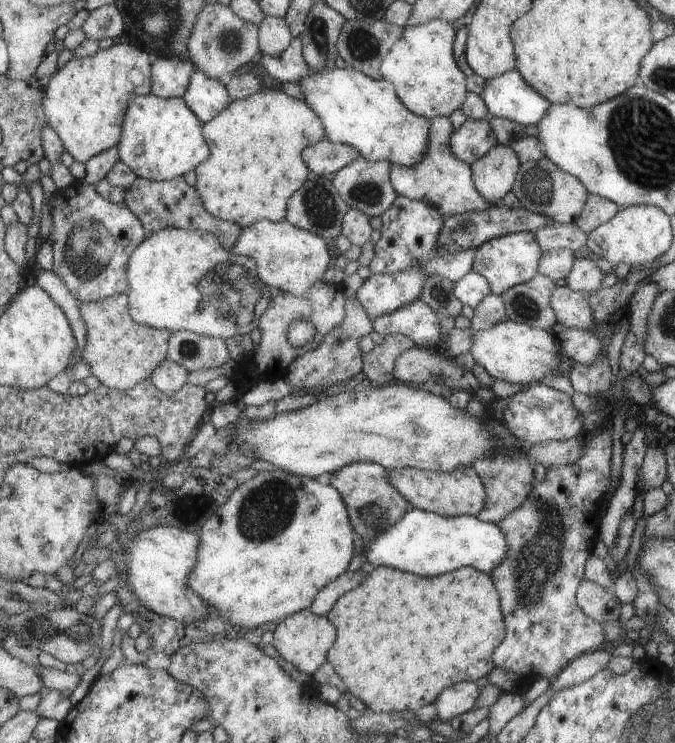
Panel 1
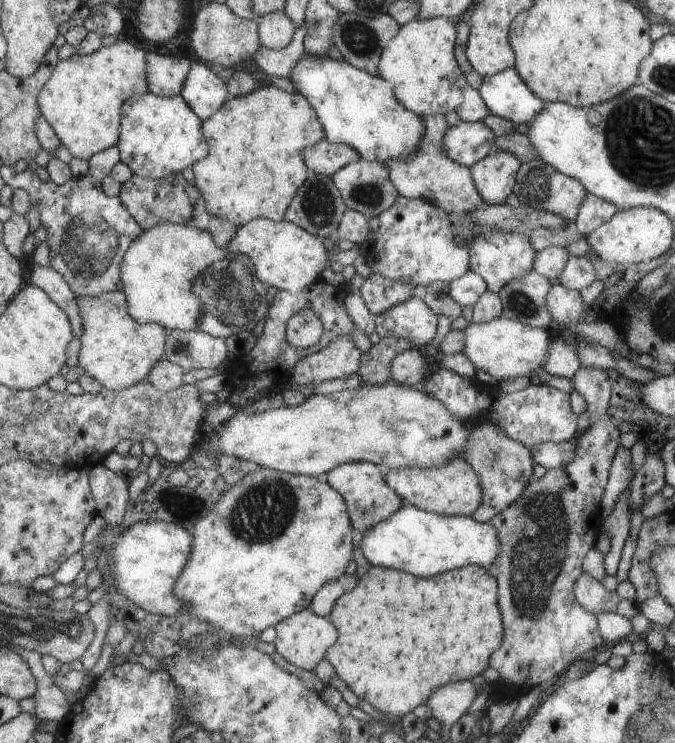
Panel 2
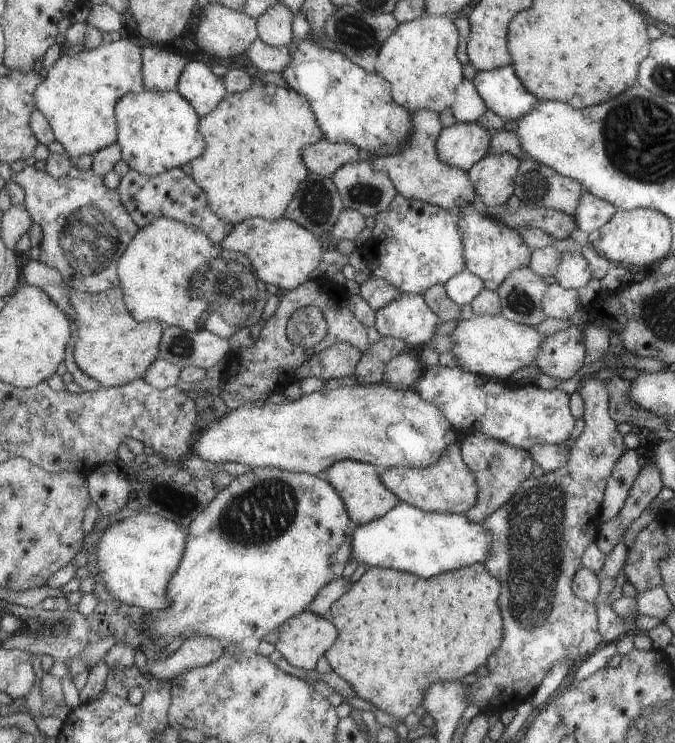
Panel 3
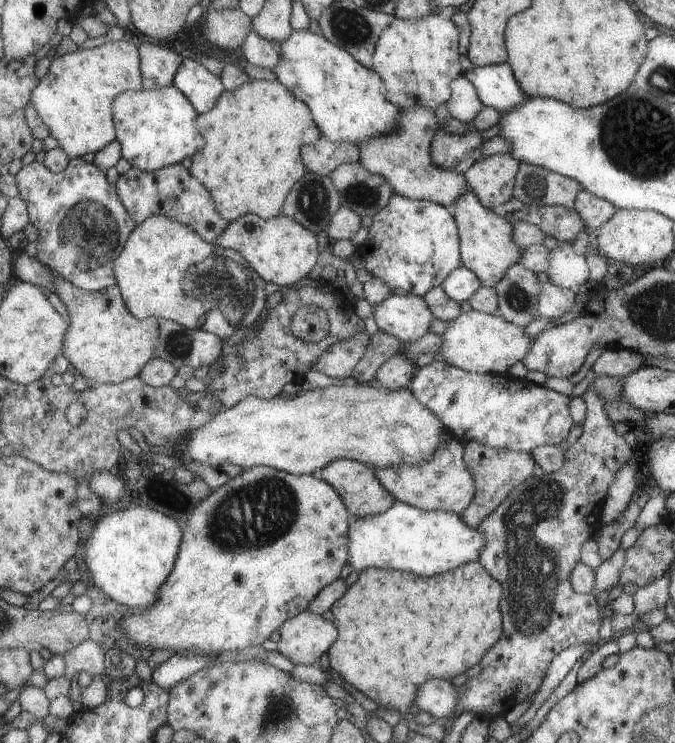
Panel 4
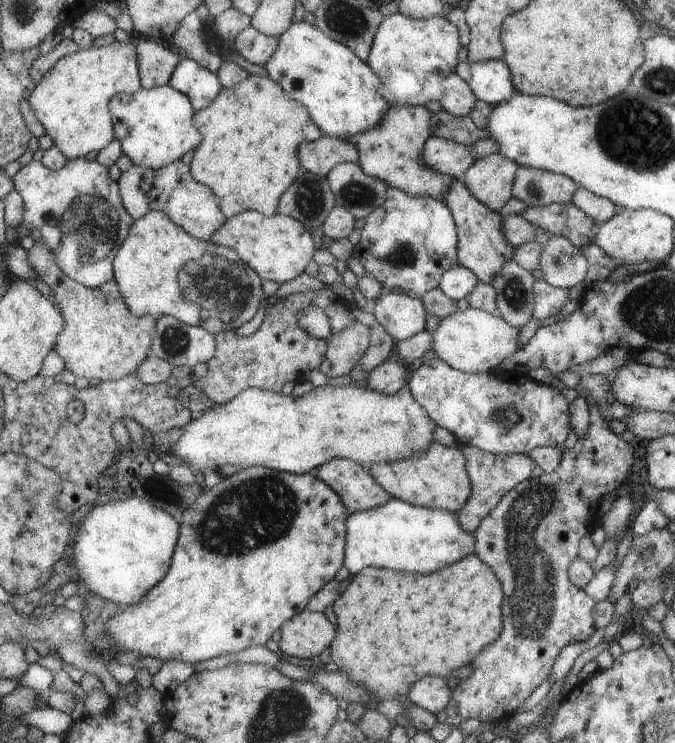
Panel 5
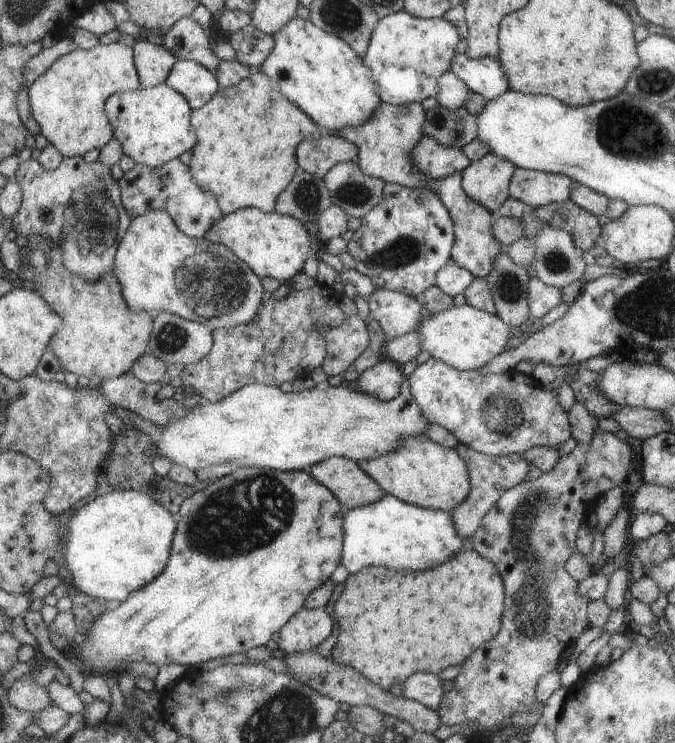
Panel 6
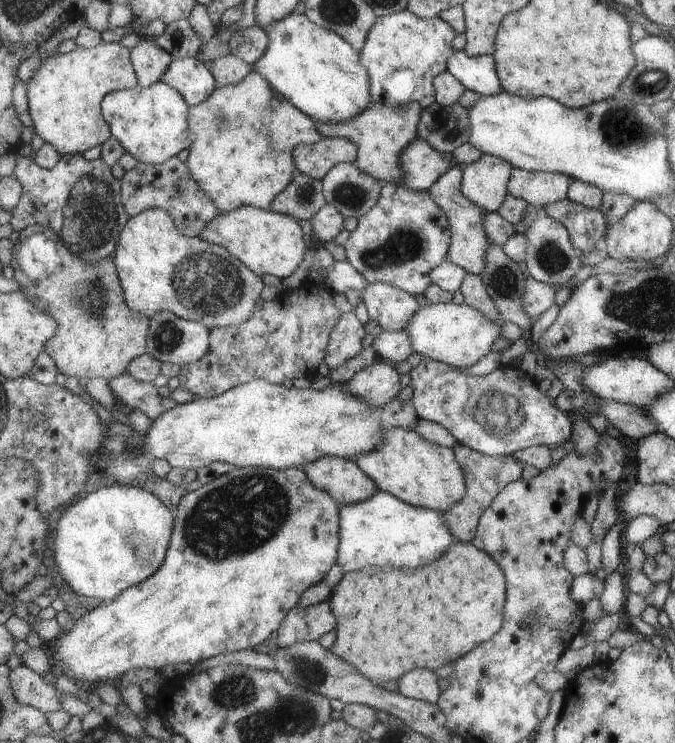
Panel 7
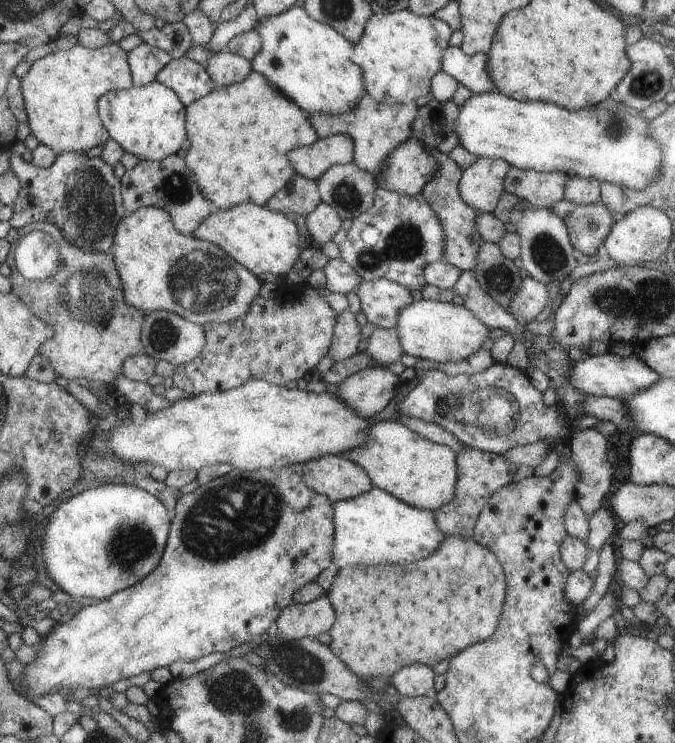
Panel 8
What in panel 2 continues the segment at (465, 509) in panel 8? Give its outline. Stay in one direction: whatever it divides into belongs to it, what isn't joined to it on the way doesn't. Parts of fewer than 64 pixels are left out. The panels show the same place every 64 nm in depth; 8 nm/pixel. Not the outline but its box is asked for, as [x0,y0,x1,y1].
[461,422,532,522]

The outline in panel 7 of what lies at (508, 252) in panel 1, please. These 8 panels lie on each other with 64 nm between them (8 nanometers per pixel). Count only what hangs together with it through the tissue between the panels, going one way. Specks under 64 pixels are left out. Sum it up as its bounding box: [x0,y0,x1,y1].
[427,165,490,275]

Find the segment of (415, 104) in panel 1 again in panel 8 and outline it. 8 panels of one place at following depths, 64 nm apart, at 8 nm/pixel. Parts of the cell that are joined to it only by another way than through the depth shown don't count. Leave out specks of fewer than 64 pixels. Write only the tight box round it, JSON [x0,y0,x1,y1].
[352,8,449,103]

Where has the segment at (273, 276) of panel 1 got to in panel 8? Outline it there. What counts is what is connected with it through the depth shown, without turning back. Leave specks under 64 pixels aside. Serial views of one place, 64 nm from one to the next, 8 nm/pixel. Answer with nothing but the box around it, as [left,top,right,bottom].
[191,202,300,277]

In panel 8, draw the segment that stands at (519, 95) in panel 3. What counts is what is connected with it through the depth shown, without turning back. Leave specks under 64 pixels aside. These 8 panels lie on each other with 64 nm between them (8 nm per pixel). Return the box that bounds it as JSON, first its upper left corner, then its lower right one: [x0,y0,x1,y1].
[441,46,494,93]

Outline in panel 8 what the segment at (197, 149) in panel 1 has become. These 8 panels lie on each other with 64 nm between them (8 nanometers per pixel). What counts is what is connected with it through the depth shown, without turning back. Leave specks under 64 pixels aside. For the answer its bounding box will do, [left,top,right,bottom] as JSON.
[96,81,186,161]

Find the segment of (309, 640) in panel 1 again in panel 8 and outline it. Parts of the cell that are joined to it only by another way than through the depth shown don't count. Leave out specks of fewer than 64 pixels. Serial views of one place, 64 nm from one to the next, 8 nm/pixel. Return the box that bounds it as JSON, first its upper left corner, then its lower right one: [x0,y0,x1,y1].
[275,593,334,640]

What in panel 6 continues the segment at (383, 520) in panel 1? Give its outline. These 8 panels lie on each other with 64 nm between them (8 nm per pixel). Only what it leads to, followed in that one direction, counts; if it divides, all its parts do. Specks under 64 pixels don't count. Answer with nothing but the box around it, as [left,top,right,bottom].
[309,457,383,509]

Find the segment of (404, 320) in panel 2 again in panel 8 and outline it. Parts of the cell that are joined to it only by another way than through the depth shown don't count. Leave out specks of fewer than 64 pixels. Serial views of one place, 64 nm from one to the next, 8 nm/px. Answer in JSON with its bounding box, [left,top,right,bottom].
[351,278,410,329]

